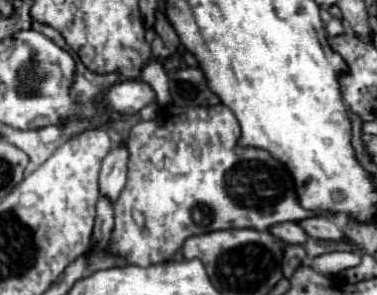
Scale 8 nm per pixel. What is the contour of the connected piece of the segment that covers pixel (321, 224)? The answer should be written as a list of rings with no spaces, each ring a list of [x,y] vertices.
[[[312,216],[312,218],[304,218],[296,222],[308,236],[314,238],[324,238],[324,240],[342,240],[344,234],[336,228],[336,224],[328,218],[328,216]]]

